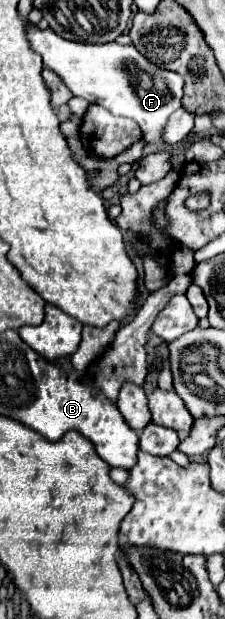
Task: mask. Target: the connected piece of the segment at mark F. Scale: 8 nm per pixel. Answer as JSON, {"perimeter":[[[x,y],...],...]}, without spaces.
{"perimeter":[[[28,24],[26,28],[32,50],[42,56],[46,68],[64,80],[74,96],[84,98],[90,104],[104,106],[114,116],[132,118],[138,122],[148,144],[160,142],[158,134],[162,132],[164,122],[182,106],[184,78],[178,72],[154,66],[132,44],[120,46],[116,42],[108,42],[104,46],[84,46],[60,38],[50,28],[38,30],[34,24]]]}

